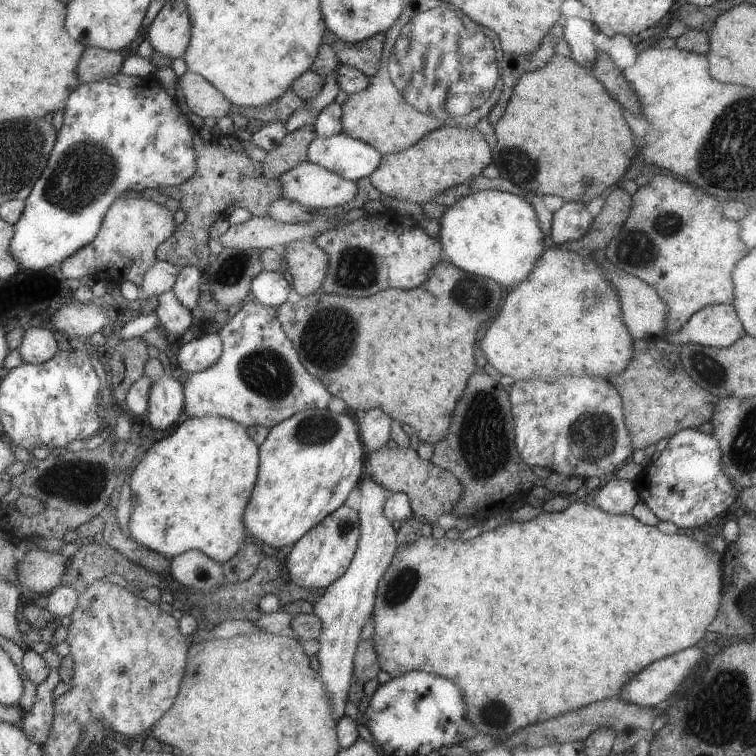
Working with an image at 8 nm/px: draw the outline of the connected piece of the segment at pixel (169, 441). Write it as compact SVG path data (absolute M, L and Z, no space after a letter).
M216 415L186 419L170 436L166 436L166 438L163 437L160 441L152 444L152 448L146 452L144 461L140 462L130 473L131 499L134 508L129 522L131 536L142 544L142 546L147 546L151 552L155 554L159 552L169 559L185 553L187 550L198 549L204 551L209 557L212 557L216 562L223 565L233 556L236 556L236 553L241 549L240 544L242 544L244 538L246 538L246 527L244 523L245 510L248 508L250 497L253 494L254 488L256 488L260 466L260 446L254 442L253 437L249 434L248 428L242 426L241 423Z

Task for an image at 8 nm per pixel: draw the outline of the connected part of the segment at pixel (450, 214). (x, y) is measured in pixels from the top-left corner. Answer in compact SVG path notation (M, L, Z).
M499 190L471 193L448 207L439 221L441 231L438 237L441 238L442 246L445 246L447 260L470 274L494 279L496 282L502 283L502 286L514 288L520 285L533 272L534 265L537 265L544 252L544 238L542 238L542 230L538 226L536 210L532 208L531 204L528 204L528 201L522 200L513 193Z

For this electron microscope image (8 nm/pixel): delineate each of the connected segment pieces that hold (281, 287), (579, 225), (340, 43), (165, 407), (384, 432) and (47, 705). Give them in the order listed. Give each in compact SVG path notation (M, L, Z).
M260 271L251 284L250 298L263 305L278 308L284 305L292 286L280 271Z
M566 201L564 205L553 213L551 221L551 242L555 246L563 246L581 239L594 218L584 203Z
M327 30L327 42L333 44L340 64L354 67L367 77L375 75L380 69L386 39L385 33L378 33L364 41L347 43Z
M175 371L154 380L149 392L148 420L154 430L166 430L178 422L185 410L185 393Z
M370 409L359 414L362 442L371 451L384 447L391 437L392 420L386 412L378 409Z
M57 667L50 669L50 674L44 682L36 685L36 701L32 708L25 712L22 729L34 742L44 744L48 739L55 719L54 698L61 686Z

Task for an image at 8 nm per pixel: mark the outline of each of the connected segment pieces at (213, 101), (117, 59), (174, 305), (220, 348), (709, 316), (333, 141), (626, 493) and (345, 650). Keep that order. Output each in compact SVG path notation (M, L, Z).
M186 71L179 77L180 97L189 106L188 110L200 118L222 118L233 115L232 103L213 83L201 74Z
M85 47L77 74L81 83L91 83L113 77L120 72L122 54L117 51L104 50L98 47Z
M170 290L162 293L158 297L158 305L155 309L155 316L167 330L169 337L182 338L190 332L193 323L192 313L182 306L179 298Z
M218 333L189 336L180 342L179 349L176 356L177 370L199 373L217 364L224 352L224 341Z
M709 304L692 314L682 330L666 333L664 339L673 345L695 343L709 347L729 347L746 336L744 323L738 320L734 305Z
M338 133L330 138L316 137L309 146L308 161L357 182L370 177L380 166L383 154L364 141Z
M613 479L598 490L592 503L610 514L621 515L630 514L631 508L636 506L639 500L633 481Z
M372 478L362 479L359 487L362 493L358 510L361 514L361 545L358 547L357 556L343 576L327 586L325 594L313 603L314 614L319 615L323 622L323 630L317 638L320 643L317 652L319 674L333 706L333 717L338 721L344 717L344 708L353 680L353 660L363 626L372 618L376 608L377 586L385 570L392 564L393 556L399 547L398 533L384 511L390 492Z

